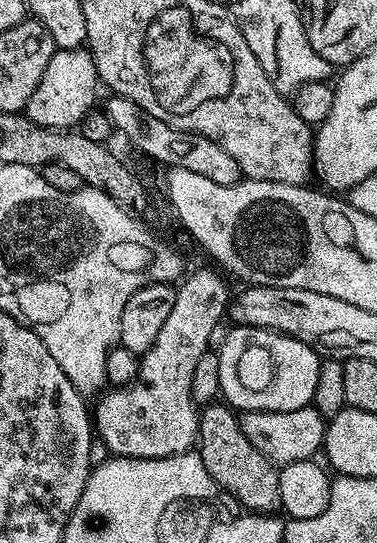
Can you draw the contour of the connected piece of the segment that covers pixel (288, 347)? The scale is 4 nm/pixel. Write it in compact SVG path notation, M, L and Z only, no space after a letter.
M244 326L230 329L217 352L224 403L241 412L286 412L312 405L322 361L317 351L282 332Z

